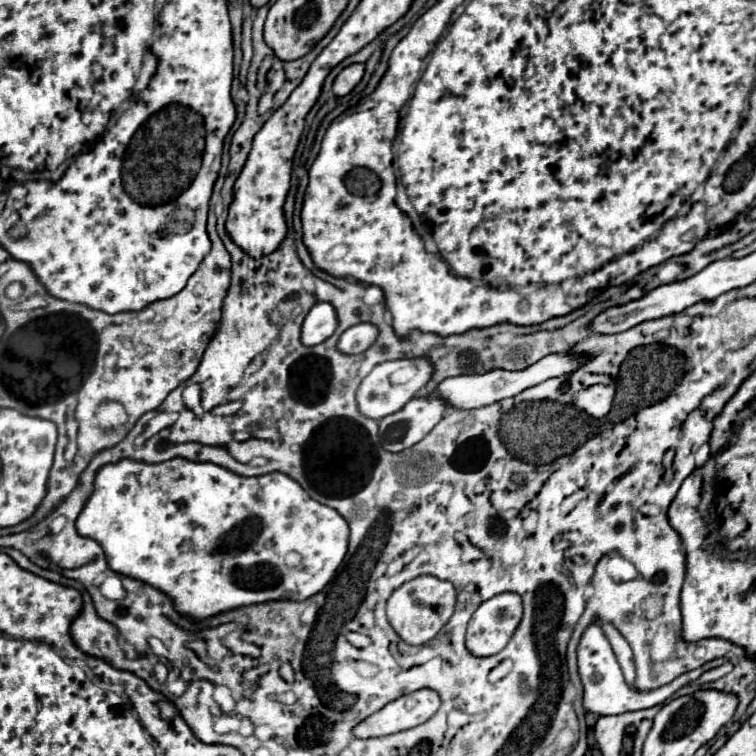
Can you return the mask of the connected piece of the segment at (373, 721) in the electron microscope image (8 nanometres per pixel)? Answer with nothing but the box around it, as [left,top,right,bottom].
[354,688,440,738]

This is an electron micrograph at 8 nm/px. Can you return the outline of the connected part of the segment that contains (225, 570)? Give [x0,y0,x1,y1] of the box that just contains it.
[76,458,348,622]

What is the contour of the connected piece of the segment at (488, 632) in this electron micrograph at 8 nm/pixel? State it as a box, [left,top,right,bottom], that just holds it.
[466,592,522,658]

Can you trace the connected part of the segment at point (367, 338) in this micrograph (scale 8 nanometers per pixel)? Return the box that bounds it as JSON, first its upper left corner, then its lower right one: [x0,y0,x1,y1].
[336,322,378,356]

